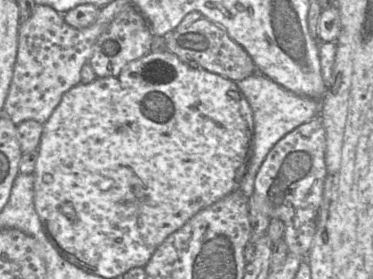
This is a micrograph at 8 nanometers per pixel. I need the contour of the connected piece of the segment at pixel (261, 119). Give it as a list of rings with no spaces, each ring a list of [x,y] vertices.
[[[259,72],[236,82],[253,112],[252,149],[240,189],[247,198],[254,194],[256,175],[274,145],[299,125],[309,122],[321,112],[321,100],[295,94]]]

